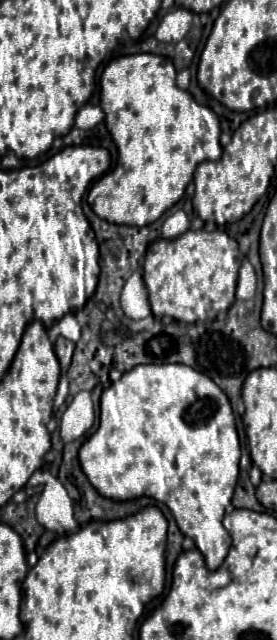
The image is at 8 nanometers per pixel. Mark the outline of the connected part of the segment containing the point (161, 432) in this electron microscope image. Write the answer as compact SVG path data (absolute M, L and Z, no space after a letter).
M146 364L146 366L136 366L134 370L122 374L122 378L118 382L110 384L110 388L106 388L102 392L100 398L100 426L82 444L82 448L78 452L78 458L80 458L80 466L82 466L84 474L88 476L90 484L98 490L100 496L104 496L108 500L130 500L130 498L148 496L148 498L154 498L156 502L166 504L170 508L172 516L176 518L176 524L182 530L182 534L188 536L188 538L192 538L194 544L196 544L196 548L202 552L202 556L206 560L206 568L210 572L218 570L218 566L224 562L224 558L226 558L226 554L228 554L228 550L232 546L230 534L222 526L222 518L224 518L226 506L231 504L234 488L236 488L240 473L240 440L236 429L236 422L234 422L234 414L232 414L232 408L230 408L230 400L208 376L204 376L204 374L192 370L190 366L184 366L184 364Z

